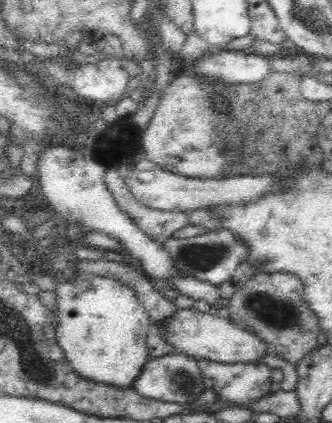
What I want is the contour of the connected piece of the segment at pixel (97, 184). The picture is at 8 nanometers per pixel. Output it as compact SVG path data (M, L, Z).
M49 143L43 152L39 152L36 162L36 176L42 195L48 200L49 207L69 221L79 225L82 230L103 232L117 239L126 252L140 262L140 270L147 278L162 278L181 294L196 300L202 300L206 306L224 315L228 300L220 296L217 285L209 284L192 276L180 276L174 272L167 251L161 243L149 238L128 214L125 214L116 203L111 191L105 184L105 165L97 163L92 154L83 154L72 146Z

